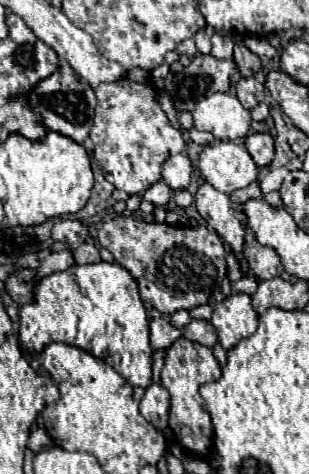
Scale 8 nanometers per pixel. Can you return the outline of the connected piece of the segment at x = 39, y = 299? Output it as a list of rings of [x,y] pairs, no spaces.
[[[73,264],[63,272],[45,276],[35,286],[35,300],[19,310],[19,342],[29,354],[39,354],[51,342],[77,346],[115,368],[131,386],[151,384],[149,320],[133,276],[115,264]]]

